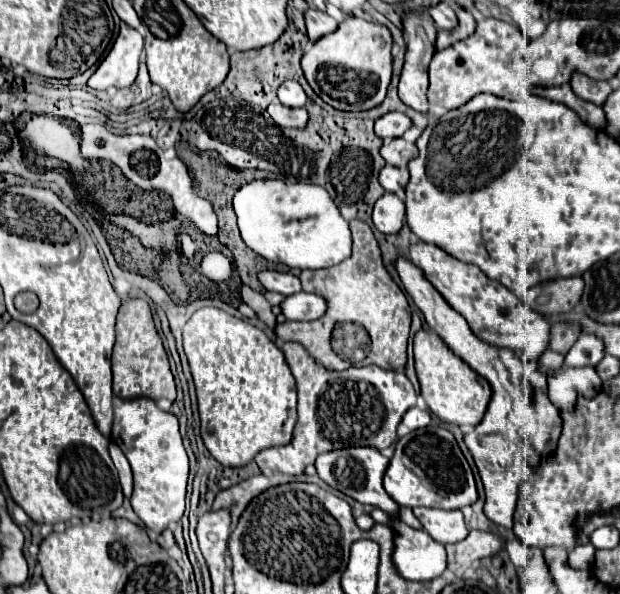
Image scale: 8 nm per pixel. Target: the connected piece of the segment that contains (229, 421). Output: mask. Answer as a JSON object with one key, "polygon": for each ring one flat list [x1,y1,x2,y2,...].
{"polygon":[[200,308,184,326,184,352,196,384,202,440,222,466,246,466,260,450,290,442,296,424,296,378,284,352,260,328,220,308]]}

